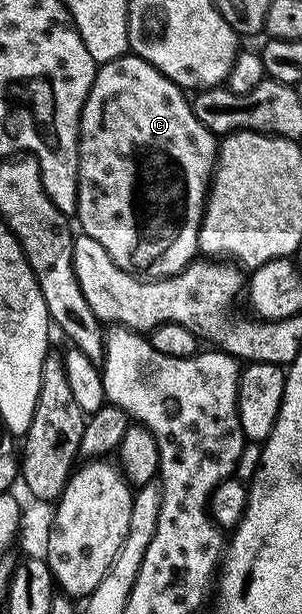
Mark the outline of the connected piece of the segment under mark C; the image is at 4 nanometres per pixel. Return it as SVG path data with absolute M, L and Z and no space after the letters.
M127 53L112 61L101 64L95 70L92 89L82 106L82 116L78 122L78 209L76 223L80 226L81 234L92 237L104 245L108 257L120 265L120 269L131 273L145 273L155 279L165 279L180 273L199 254L198 230L202 224L202 211L206 207L208 184L214 173L214 165L218 161L219 140L213 131L209 131L196 117L194 104L188 98L187 92L172 82L160 69L156 69L140 56Z

